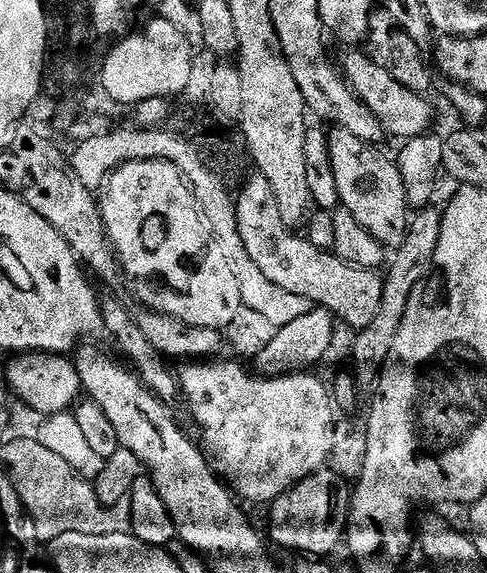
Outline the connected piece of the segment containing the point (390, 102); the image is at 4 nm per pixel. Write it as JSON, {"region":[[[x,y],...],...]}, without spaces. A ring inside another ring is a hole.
{"region":[[[347,51],[339,62],[339,67],[344,80],[359,101],[369,107],[371,114],[381,123],[384,134],[397,138],[397,141],[424,136],[433,121],[433,109],[426,102],[427,99],[422,94],[401,86],[372,56],[369,58],[359,51]]]}

